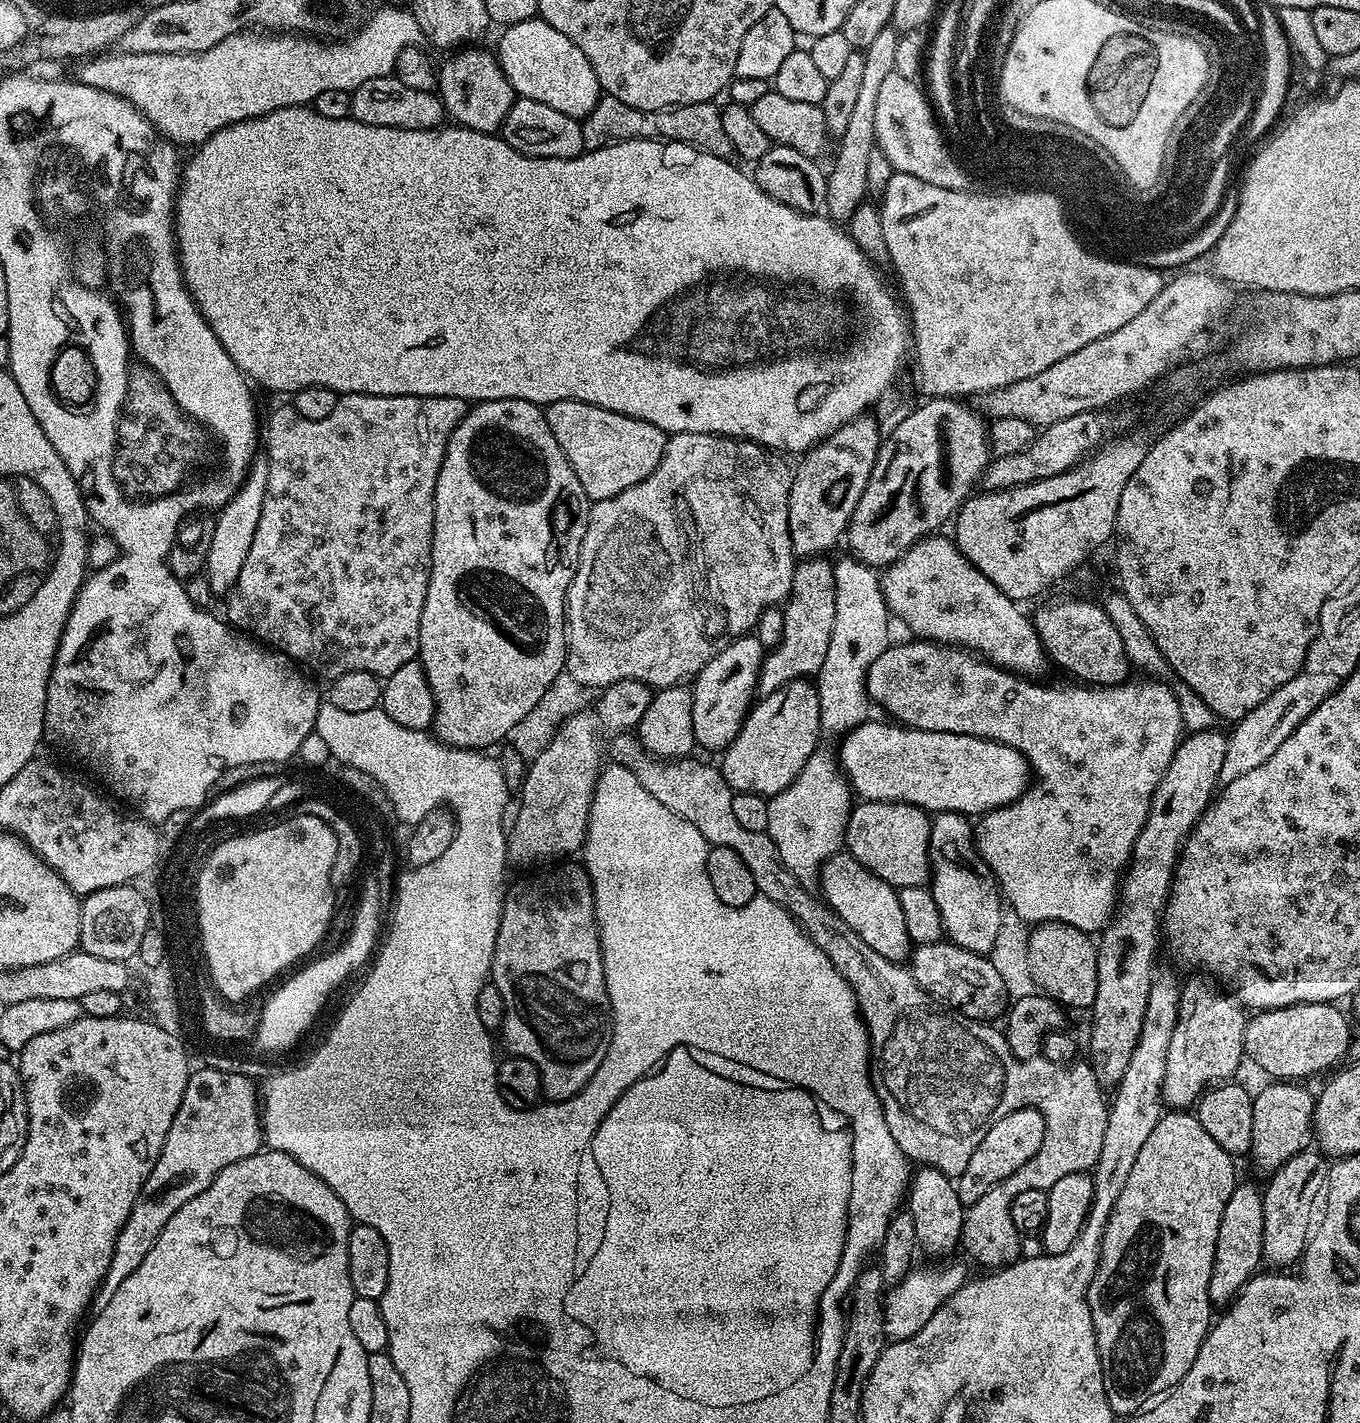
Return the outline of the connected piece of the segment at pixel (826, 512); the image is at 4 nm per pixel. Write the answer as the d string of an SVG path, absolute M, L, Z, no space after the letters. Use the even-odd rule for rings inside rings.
M865 414L846 422L834 434L830 434L814 447L808 449L799 457L800 465L795 465L788 499L788 529L792 551L797 557L811 558L824 556L835 546L841 543L842 537L847 533L848 523L854 514L854 506L858 506L858 498L862 498L862 490L866 490L866 482L870 478L870 470L874 470L874 462L880 453L882 432L876 425L872 414Z

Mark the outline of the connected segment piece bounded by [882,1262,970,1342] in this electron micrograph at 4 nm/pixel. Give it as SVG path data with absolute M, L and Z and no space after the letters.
M928 1263L932 1264L926 1265L925 1268L913 1267L912 1271L904 1275L897 1284L887 1289L882 1303L884 1306L884 1335L889 1341L905 1340L918 1334L918 1330L922 1330L922 1326L926 1326L930 1318L934 1318L934 1310L938 1310L938 1306L945 1304L969 1279L970 1273L964 1264Z

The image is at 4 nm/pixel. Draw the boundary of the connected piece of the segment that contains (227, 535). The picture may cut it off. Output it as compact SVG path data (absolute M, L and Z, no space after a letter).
M253 459L252 467L241 482L240 489L215 513L216 524L203 569L210 582L213 597L227 597L234 582L238 582L238 574L246 563L246 554L250 554L250 542L254 542L254 530L258 530L258 518L262 518L262 498L266 498L267 473L267 459Z

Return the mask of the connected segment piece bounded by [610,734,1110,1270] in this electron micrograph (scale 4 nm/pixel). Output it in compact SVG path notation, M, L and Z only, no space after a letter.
M617 734L611 737L612 757L615 763L621 764L624 768L629 768L630 771L638 778L638 782L650 794L654 794L654 798L658 798L658 802L662 802L662 806L666 806L666 810L670 810L674 814L678 814L682 818L686 818L686 822L690 822L693 833L697 837L700 836L704 840L709 840L707 843L712 846L726 846L730 850L734 850L734 854L738 854L738 858L742 858L742 862L746 862L746 866L750 866L750 874L754 874L754 882L756 883L756 891L761 896L770 898L774 902L778 902L787 910L791 916L796 918L796 923L804 929L808 937L817 944L826 954L826 958L830 958L830 962L842 974L842 978L846 978L846 982L850 986L850 990L854 990L854 998L860 1007L860 1017L864 1020L864 1025L868 1028L868 1042L870 1045L870 1071L872 1073L872 1088L876 1092L876 1097L880 1099L882 1106L882 1114L886 1118L886 1126L890 1126L890 1134L894 1137L894 1142L898 1142L898 1150L902 1150L902 1154L908 1157L913 1165L923 1166L926 1168L937 1168L942 1170L942 1174L959 1178L966 1170L966 1162L970 1162L970 1154L974 1154L974 1150L978 1147L978 1142L982 1142L982 1138L986 1138L986 1130L994 1122L998 1122L998 1118L1002 1118L1006 1114L1010 1114L1019 1108L1037 1108L1044 1119L1044 1137L1042 1138L1042 1146L1038 1146L1038 1154L1034 1154L1034 1158L1030 1158L1026 1162L1026 1166L1022 1166L1014 1174L1010 1174L1010 1178L1006 1178L1002 1182L998 1182L990 1190L986 1190L986 1194L982 1194L982 1198L978 1198L978 1202L967 1205L964 1214L964 1225L960 1231L959 1247L965 1248L969 1256L982 1264L986 1270L995 1270L1004 1267L1005 1264L1013 1264L1015 1260L1021 1259L1020 1244L1021 1235L1016 1231L1014 1222L1010 1218L1010 1202L1014 1202L1014 1198L1018 1198L1018 1194L1022 1194L1022 1190L1034 1190L1035 1188L1048 1189L1054 1186L1054 1182L1058 1182L1058 1178L1062 1178L1071 1172L1088 1172L1095 1168L1098 1162L1098 1154L1102 1150L1102 1134L1106 1130L1106 1122L1108 1121L1109 1101L1104 1100L1105 1089L1102 1083L1096 1077L1095 1070L1088 1062L1073 1062L1070 1064L1055 1064L1044 1059L1043 1055L1037 1054L1030 1057L1029 1060L1019 1060L1010 1050L1008 1040L1005 1038L1003 1031L999 1027L991 1028L993 1025L988 1022L971 1020L968 1016L961 1016L955 1011L949 1010L947 1007L941 1006L939 1003L933 1002L928 993L924 991L922 986L918 986L918 982L914 982L911 971L903 963L895 960L887 960L882 958L882 954L877 954L876 951L870 950L870 946L866 946L866 942L862 942L862 938L858 938L858 934L854 934L854 930L850 930L850 926L846 926L846 922L842 922L842 918L838 918L838 914L834 909L829 908L824 903L823 899L811 896L807 892L805 885L797 881L793 872L784 865L784 859L780 857L780 852L776 849L776 842L768 835L767 832L747 832L742 830L742 825L738 823L738 817L734 814L734 802L732 801L734 791L723 777L721 769L714 766L711 768L708 764L703 764L697 758L681 758L679 760L663 761L659 758L653 758L645 752L639 740L632 734Z

